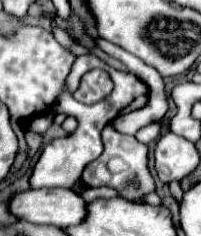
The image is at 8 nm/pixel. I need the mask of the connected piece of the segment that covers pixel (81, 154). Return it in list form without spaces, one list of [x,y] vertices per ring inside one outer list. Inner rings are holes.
[[[82,55],[74,61],[72,65],[72,71],[68,75],[68,81],[64,85],[64,93],[60,93],[60,97],[56,99],[56,105],[52,105],[54,111],[58,113],[64,113],[64,115],[72,115],[76,117],[78,121],[78,127],[74,133],[66,135],[66,137],[58,137],[58,139],[52,139],[48,145],[44,145],[34,169],[32,169],[32,175],[30,175],[30,187],[32,189],[38,189],[38,187],[72,187],[76,181],[80,181],[80,175],[84,171],[84,167],[98,159],[100,153],[102,153],[102,141],[100,141],[100,133],[104,129],[104,125],[108,125],[114,117],[122,115],[122,113],[128,113],[128,111],[136,111],[140,107],[144,107],[148,103],[148,85],[146,85],[137,75],[133,73],[124,73],[118,71],[118,69],[112,69],[110,65],[106,65],[102,59],[94,57],[94,55]],[[92,69],[104,69],[114,84],[112,93],[104,99],[104,101],[98,101],[94,105],[84,105],[80,101],[76,101],[72,97],[72,93],[78,89],[80,85],[80,77]]]

